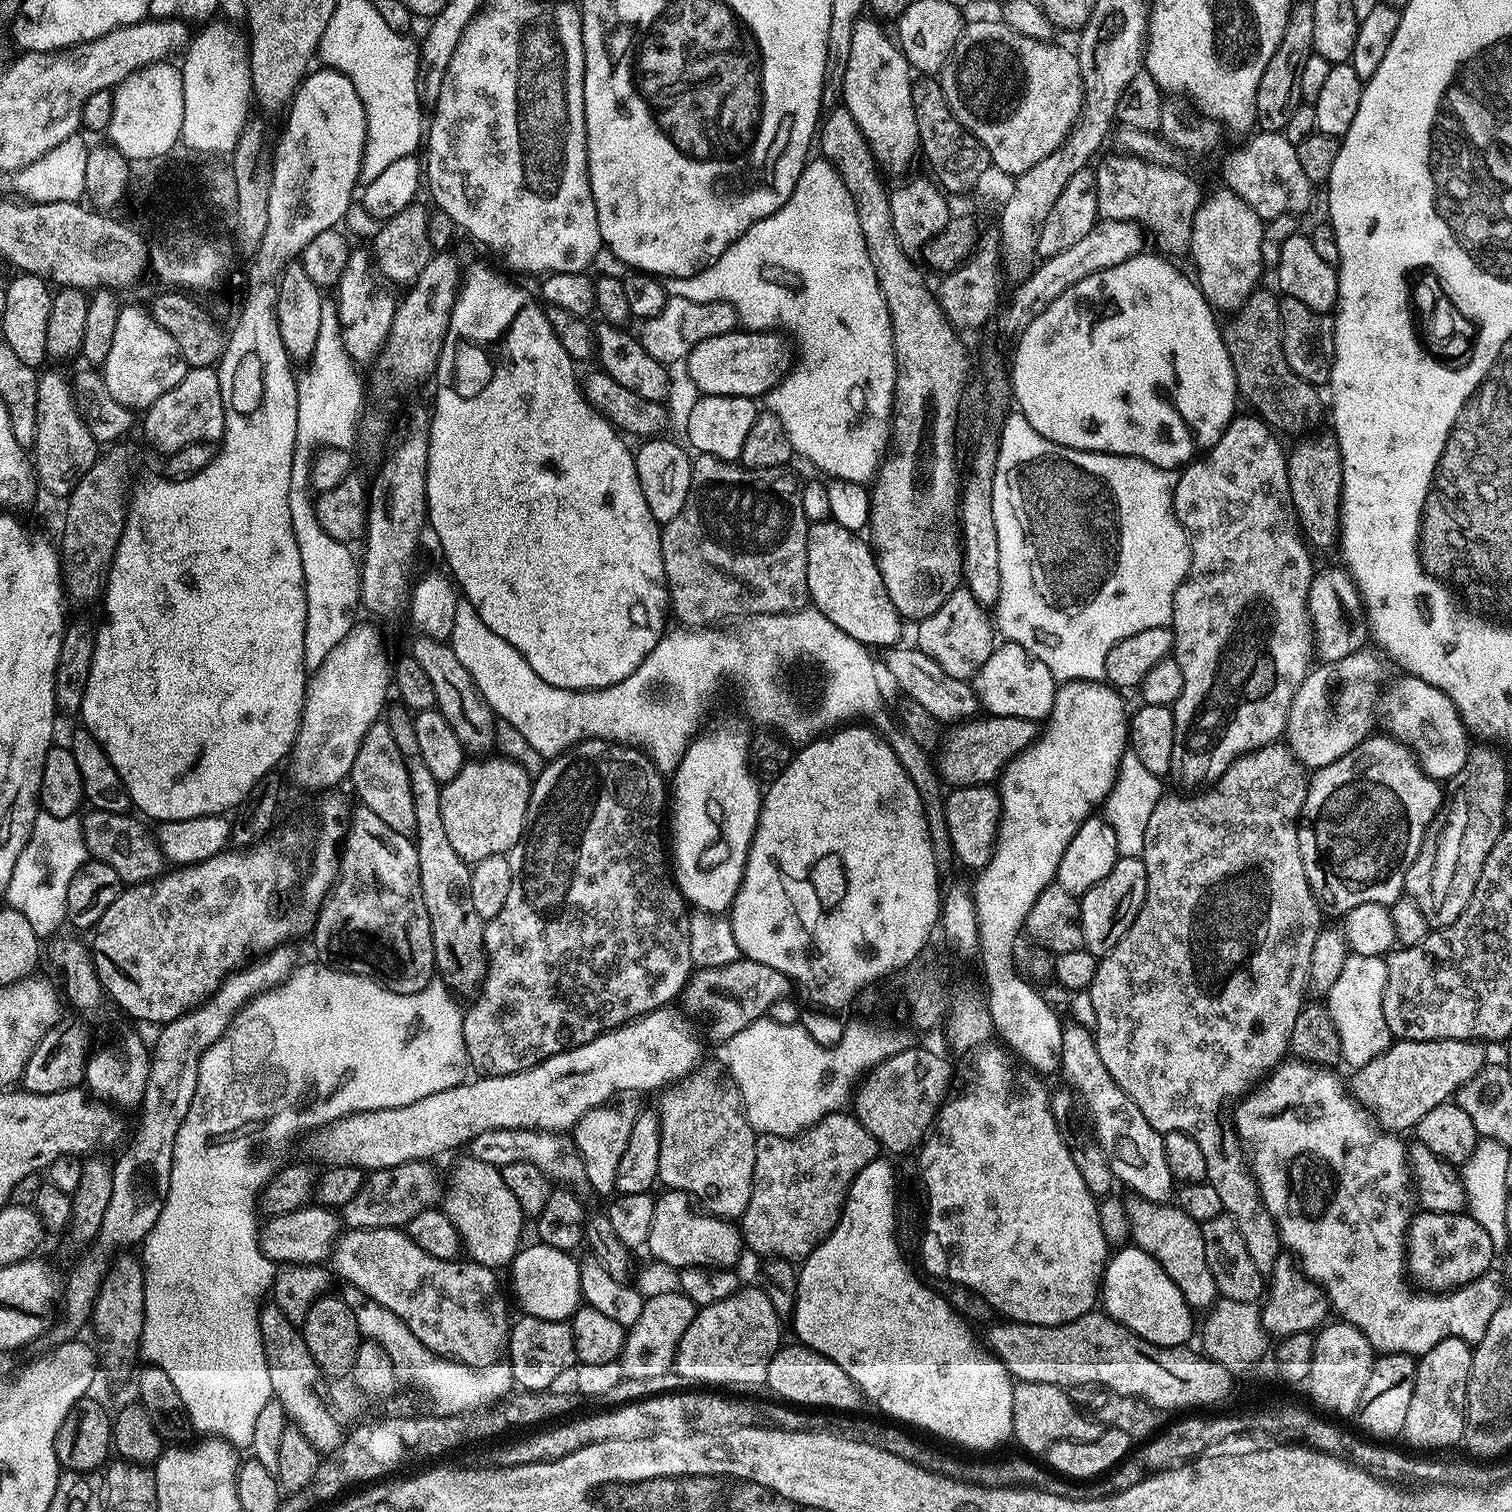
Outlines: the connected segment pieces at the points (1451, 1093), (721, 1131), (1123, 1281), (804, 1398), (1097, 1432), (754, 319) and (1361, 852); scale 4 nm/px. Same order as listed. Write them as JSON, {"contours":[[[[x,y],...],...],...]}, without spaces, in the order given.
{"contours":[[[[1396,1040],[1378,1058],[1366,1062],[1366,1066],[1351,1073],[1350,1092],[1365,1108],[1371,1110],[1383,1127],[1397,1134],[1415,1129],[1417,1122],[1425,1114],[1430,1114],[1434,1106],[1447,1104],[1459,1092],[1461,1086],[1470,1082],[1485,1068],[1485,1045],[1478,1040]]],[[[704,1067],[663,1089],[658,1105],[658,1180],[665,1189],[697,1196],[711,1215],[735,1221],[750,1202],[758,1133],[748,1125],[732,1077],[719,1067]]],[[[1124,1246],[1111,1253],[1108,1267],[1104,1269],[1102,1306],[1112,1319],[1160,1348],[1183,1347],[1192,1334],[1194,1314],[1182,1290],[1174,1286],[1155,1258],[1135,1246]]],[[[799,1342],[785,1343],[770,1358],[770,1366],[766,1370],[764,1384],[773,1392],[773,1397],[787,1402],[792,1406],[803,1406],[808,1410],[835,1410],[836,1412],[851,1413],[862,1404],[860,1389],[838,1366],[838,1362],[830,1362],[822,1354]]],[[[1021,1380],[1012,1385],[1012,1435],[1025,1453],[1047,1453],[1054,1442],[1094,1442],[1103,1434],[1105,1425],[1089,1418],[1072,1401],[1071,1395],[1056,1384],[1026,1382]]],[[[809,159],[798,178],[798,186],[794,186],[794,194],[790,194],[790,198],[777,212],[770,214],[762,222],[754,222],[754,226],[750,226],[746,234],[739,236],[718,259],[706,265],[702,271],[695,272],[693,276],[669,276],[663,281],[663,286],[669,296],[690,298],[694,302],[727,300],[734,306],[737,321],[745,329],[754,332],[793,328],[804,354],[801,358],[799,355],[792,371],[784,377],[782,381],[784,392],[776,390],[771,393],[772,401],[766,404],[767,411],[774,413],[782,422],[782,426],[786,426],[786,434],[790,438],[793,453],[797,457],[801,456],[802,459],[809,460],[818,471],[825,472],[825,474],[820,473],[825,477],[867,485],[880,472],[890,452],[890,417],[894,412],[896,394],[896,347],[892,337],[892,319],[890,310],[886,306],[886,298],[878,286],[878,274],[874,270],[874,262],[870,262],[870,254],[866,251],[866,238],[862,238],[862,226],[858,226],[856,200],[850,198],[850,190],[846,190],[846,182],[842,182],[838,170],[834,170],[834,166],[828,160]]],[[[1377,734],[1369,735],[1368,739],[1363,740],[1357,748],[1350,750],[1350,754],[1346,754],[1342,758],[1330,762],[1330,766],[1315,769],[1315,771],[1311,773],[1308,783],[1308,793],[1306,794],[1304,809],[1300,811],[1298,846],[1302,854],[1306,878],[1310,882],[1312,893],[1316,895],[1317,901],[1319,901],[1325,909],[1333,908],[1334,911],[1340,912],[1340,914],[1346,914],[1350,910],[1354,910],[1354,906],[1362,906],[1366,902],[1391,906],[1397,898],[1405,895],[1406,889],[1404,883],[1408,877],[1410,866],[1414,862],[1414,858],[1418,858],[1420,847],[1424,845],[1425,839],[1429,835],[1434,821],[1441,815],[1442,805],[1446,800],[1441,785],[1424,772],[1423,768],[1418,763],[1416,753],[1413,752],[1407,744],[1404,744],[1403,741],[1396,739],[1396,737],[1391,734],[1383,734],[1384,736],[1376,735]]]]}

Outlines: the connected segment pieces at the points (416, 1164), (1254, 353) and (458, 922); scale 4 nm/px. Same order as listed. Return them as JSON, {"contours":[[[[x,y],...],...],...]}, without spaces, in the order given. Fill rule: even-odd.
{"contours":[[[[411,1160],[398,1166],[378,1168],[367,1173],[364,1185],[358,1194],[346,1202],[342,1209],[342,1220],[349,1229],[396,1228],[403,1229],[422,1210],[430,1210],[441,1203],[446,1191],[445,1181],[440,1181],[435,1163],[427,1160]]],[[[1257,290],[1223,329],[1224,344],[1228,347],[1230,362],[1236,375],[1236,390],[1252,403],[1251,411],[1265,420],[1268,427],[1285,437],[1303,437],[1303,432],[1320,424],[1320,415],[1326,408],[1320,405],[1320,396],[1315,387],[1307,384],[1286,362],[1280,329],[1280,300],[1265,290]]],[[[396,702],[393,703],[392,708],[389,707],[386,712],[386,723],[390,726],[390,734],[394,734],[394,742],[398,746],[398,750],[402,754],[402,758],[406,762],[406,774],[410,774],[410,798],[414,798],[414,822],[416,823],[416,830],[414,833],[414,843],[416,846],[416,853],[418,854],[418,870],[422,878],[422,898],[426,902],[426,910],[430,918],[430,934],[434,942],[434,958],[436,959],[436,972],[439,979],[444,981],[444,984],[453,992],[457,997],[469,996],[475,997],[479,993],[480,986],[484,982],[484,975],[488,973],[488,951],[484,949],[484,926],[485,921],[478,914],[478,910],[474,910],[474,898],[470,898],[470,878],[472,877],[472,870],[469,861],[464,860],[461,856],[454,851],[454,846],[450,846],[450,838],[446,835],[446,825],[442,823],[442,798],[440,797],[440,789],[442,787],[441,781],[434,778],[432,771],[426,767],[426,761],[423,760],[422,754],[418,750],[418,738],[414,735],[414,716],[409,709],[405,708],[403,704]]]]}

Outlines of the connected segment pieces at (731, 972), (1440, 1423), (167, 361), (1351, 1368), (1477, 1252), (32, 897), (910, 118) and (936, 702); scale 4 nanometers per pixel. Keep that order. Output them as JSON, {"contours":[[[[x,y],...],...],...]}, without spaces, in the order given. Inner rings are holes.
{"contours":[[[[747,958],[735,960],[722,968],[704,968],[693,971],[682,993],[683,1007],[694,1012],[709,1012],[712,1015],[712,1028],[716,1031],[717,1041],[728,1040],[738,1030],[746,1030],[756,1020],[765,1019],[776,1002],[782,1002],[793,995],[793,981],[782,970],[754,962]]],[[[1453,1336],[1438,1342],[1434,1350],[1419,1357],[1414,1394],[1410,1398],[1410,1411],[1406,1413],[1406,1426],[1402,1433],[1403,1439],[1406,1438],[1413,1444],[1413,1449],[1448,1448],[1451,1444],[1459,1445],[1463,1441],[1471,1365],[1472,1348],[1465,1340]]],[[[125,303],[118,314],[114,329],[114,340],[110,352],[102,365],[102,375],[106,390],[122,402],[122,406],[133,410],[147,410],[166,390],[174,390],[188,373],[189,366],[182,358],[178,342],[158,326],[147,307]],[[140,408],[140,409],[139,409]]],[[[1325,1323],[1315,1333],[1314,1362],[1310,1366],[1306,1388],[1312,1391],[1311,1403],[1317,1409],[1337,1417],[1355,1417],[1360,1410],[1362,1390],[1366,1390],[1366,1382],[1370,1379],[1374,1349],[1362,1330],[1358,1330],[1353,1324],[1335,1323]]],[[[1417,1211],[1412,1217],[1406,1241],[1406,1260],[1410,1272],[1417,1281],[1421,1280],[1430,1290],[1455,1290],[1473,1284],[1485,1275],[1497,1255],[1490,1242],[1490,1234],[1474,1222],[1472,1215],[1464,1212],[1438,1214]]],[[[40,810],[34,818],[34,826],[30,830],[30,838],[18,854],[18,862],[14,862],[14,874],[8,883],[7,907],[16,908],[34,926],[34,934],[48,938],[57,931],[61,923],[65,923],[68,911],[66,910],[66,894],[70,890],[70,882],[74,874],[89,859],[88,847],[84,841],[84,825],[79,815],[66,818],[54,818],[54,814]]],[[[860,18],[848,43],[848,54],[843,61],[843,107],[850,110],[854,122],[862,130],[870,150],[881,165],[904,164],[916,154],[920,143],[918,122],[914,114],[912,84],[908,80],[910,65],[900,51],[897,41],[884,33],[875,19]]],[[[894,646],[887,651],[888,670],[896,678],[908,700],[918,702],[922,710],[930,710],[932,717],[941,722],[968,722],[977,715],[978,697],[975,687],[969,681],[950,678],[950,674],[946,674],[946,670],[942,670],[942,666],[934,662],[934,658],[930,658],[915,646],[900,647]]]]}

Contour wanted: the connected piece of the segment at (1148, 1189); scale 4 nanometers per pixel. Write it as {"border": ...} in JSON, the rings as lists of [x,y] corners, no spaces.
{"border":[[[1078,1028],[1064,1031],[1062,1042],[1062,1076],[1075,1088],[1082,1097],[1082,1104],[1090,1113],[1094,1125],[1094,1135],[1112,1167],[1112,1175],[1120,1180],[1135,1195],[1141,1196],[1154,1204],[1165,1204],[1173,1199],[1174,1181],[1170,1174],[1170,1166],[1166,1166],[1166,1150],[1164,1137],[1146,1122],[1146,1114],[1134,1106],[1131,1098],[1110,1078],[1106,1066],[1102,1066],[1102,1058],[1098,1058],[1096,1042],[1091,1031]]]}

